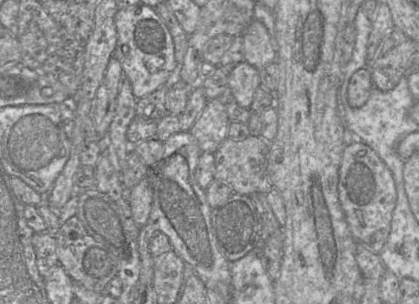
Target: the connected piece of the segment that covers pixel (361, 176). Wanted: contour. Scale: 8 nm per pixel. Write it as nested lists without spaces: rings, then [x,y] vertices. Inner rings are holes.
[[[351,142],[343,151],[339,168],[338,197],[355,240],[373,252],[380,253],[390,233],[397,190],[390,169],[377,152],[364,142]]]

